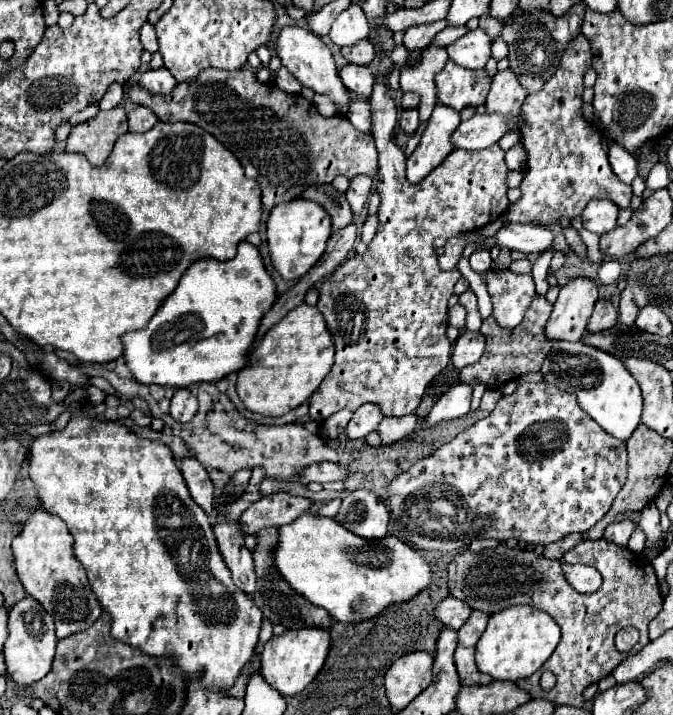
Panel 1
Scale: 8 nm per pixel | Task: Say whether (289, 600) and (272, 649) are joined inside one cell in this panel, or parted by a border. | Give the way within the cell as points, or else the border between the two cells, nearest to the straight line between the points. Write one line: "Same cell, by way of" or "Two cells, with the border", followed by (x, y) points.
Two cells, with the border (286, 629), (297, 629), (311, 626), (328, 629)

